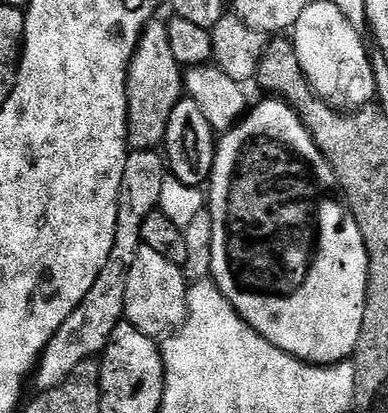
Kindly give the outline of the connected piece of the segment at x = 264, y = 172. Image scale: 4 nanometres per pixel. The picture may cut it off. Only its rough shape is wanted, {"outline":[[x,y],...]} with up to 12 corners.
{"outline":[[292,106],[217,138],[212,280],[272,347],[349,361],[368,251]]}

